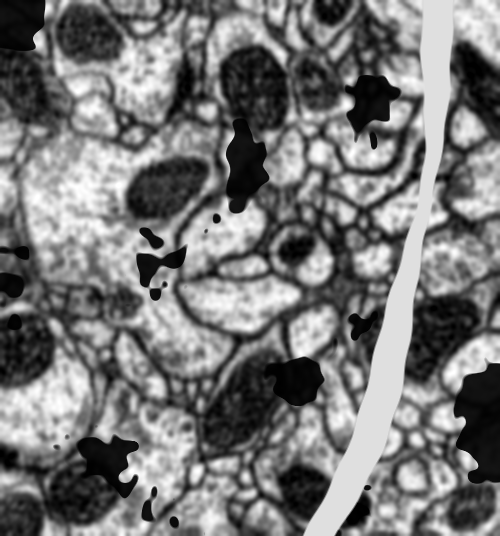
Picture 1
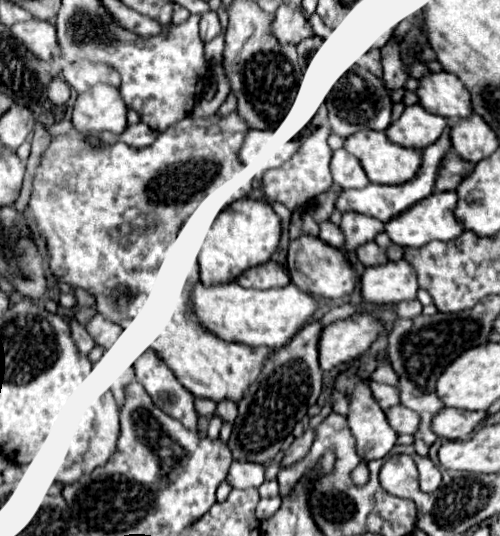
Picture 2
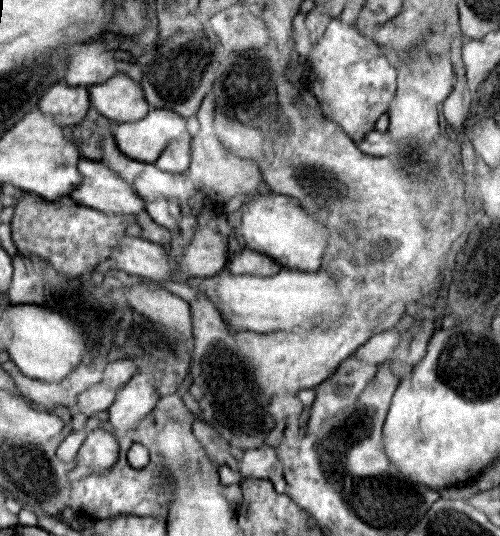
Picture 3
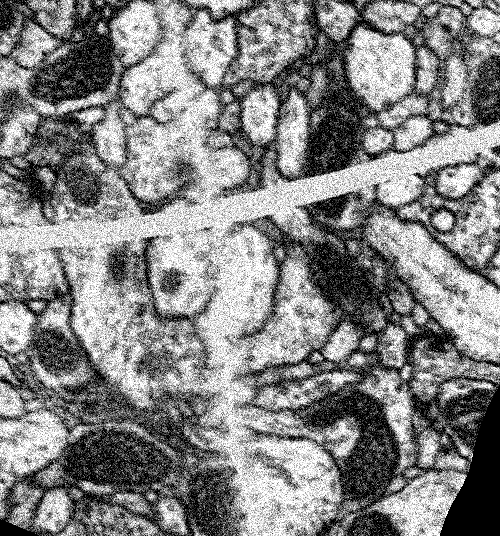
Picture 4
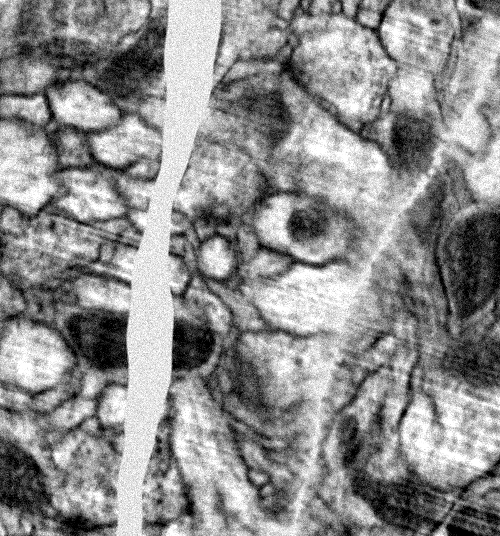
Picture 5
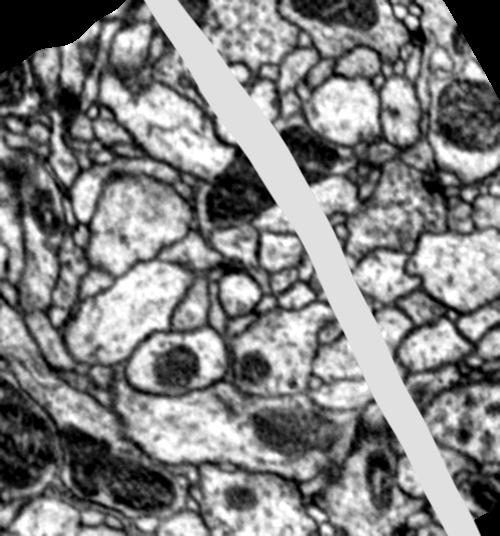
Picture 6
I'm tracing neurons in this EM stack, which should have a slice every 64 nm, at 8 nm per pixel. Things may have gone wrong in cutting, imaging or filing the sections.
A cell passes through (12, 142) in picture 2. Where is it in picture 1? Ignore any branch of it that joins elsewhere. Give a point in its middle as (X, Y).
(2, 144)

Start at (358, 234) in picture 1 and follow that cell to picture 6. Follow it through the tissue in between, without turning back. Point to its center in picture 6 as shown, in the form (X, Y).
(281, 281)

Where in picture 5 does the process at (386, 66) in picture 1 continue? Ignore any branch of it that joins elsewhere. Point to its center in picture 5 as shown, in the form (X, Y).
(21, 74)

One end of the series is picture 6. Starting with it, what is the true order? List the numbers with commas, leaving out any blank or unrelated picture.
6, 5, 4, 3, 2, 1

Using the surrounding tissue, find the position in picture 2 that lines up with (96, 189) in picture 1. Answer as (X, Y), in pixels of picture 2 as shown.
(100, 187)

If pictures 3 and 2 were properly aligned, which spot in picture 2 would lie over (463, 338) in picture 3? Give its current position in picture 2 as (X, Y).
(34, 322)

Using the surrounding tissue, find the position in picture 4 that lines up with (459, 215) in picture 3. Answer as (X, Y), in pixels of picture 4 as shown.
(85, 413)

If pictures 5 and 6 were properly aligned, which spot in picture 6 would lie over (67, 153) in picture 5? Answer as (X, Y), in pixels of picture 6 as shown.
(425, 299)

